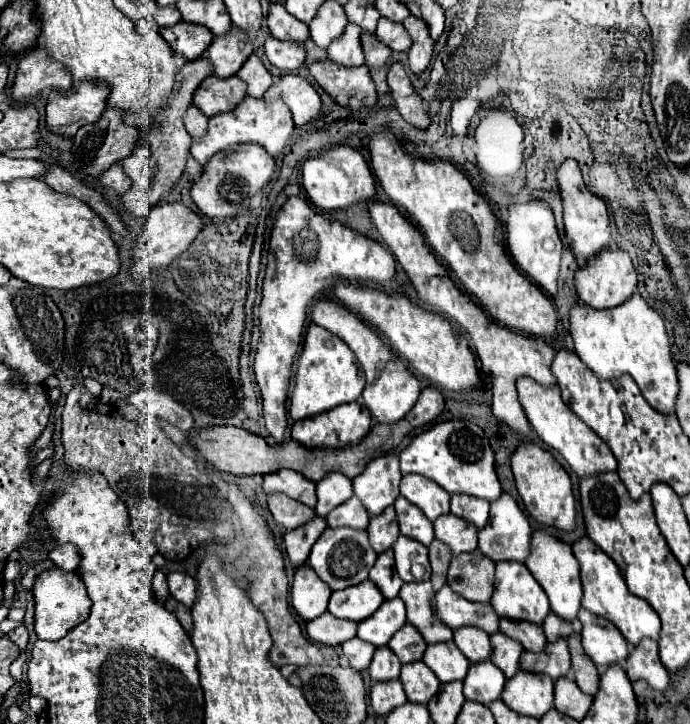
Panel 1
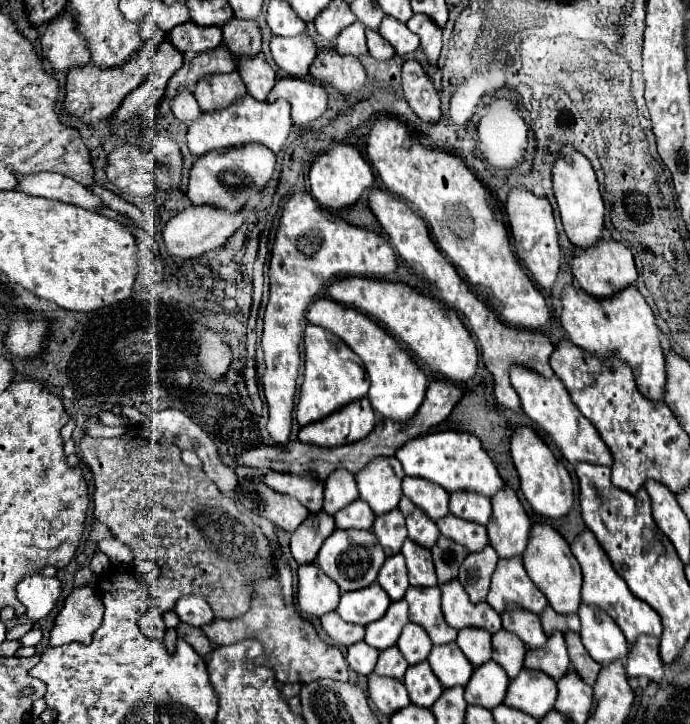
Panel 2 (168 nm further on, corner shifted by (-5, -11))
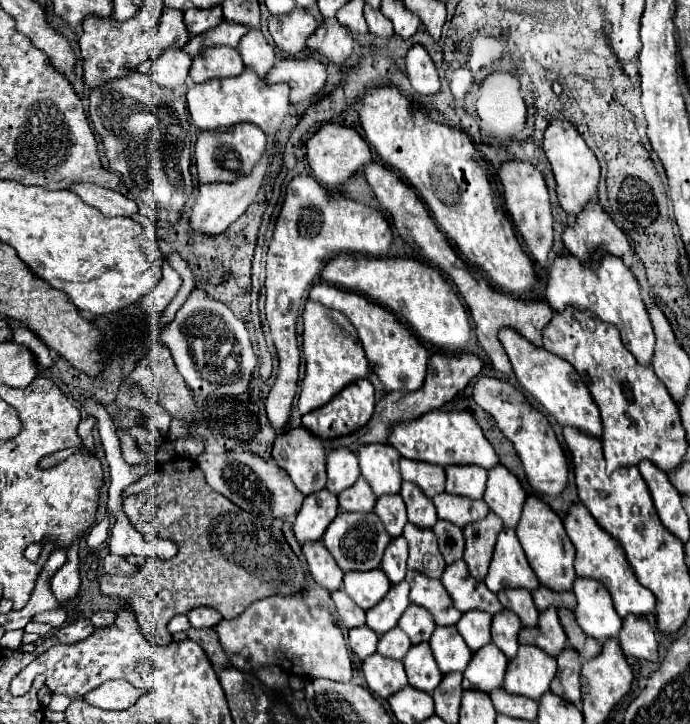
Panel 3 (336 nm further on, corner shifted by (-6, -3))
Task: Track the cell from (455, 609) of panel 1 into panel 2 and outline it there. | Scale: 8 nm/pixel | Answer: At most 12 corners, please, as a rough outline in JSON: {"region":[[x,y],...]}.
{"region":[[457,579],[441,585],[445,621],[457,631],[501,631],[487,603],[473,605]]}

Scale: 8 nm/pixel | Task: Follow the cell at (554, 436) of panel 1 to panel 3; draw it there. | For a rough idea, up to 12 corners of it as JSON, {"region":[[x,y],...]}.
{"region":[[500,329],[518,383],[564,425],[602,435],[600,411],[562,357]]}

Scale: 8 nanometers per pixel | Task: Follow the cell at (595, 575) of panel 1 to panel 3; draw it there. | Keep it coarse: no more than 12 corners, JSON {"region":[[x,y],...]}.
{"region":[[582,503],[568,509],[576,575],[602,581],[620,617],[654,613],[624,549]]}

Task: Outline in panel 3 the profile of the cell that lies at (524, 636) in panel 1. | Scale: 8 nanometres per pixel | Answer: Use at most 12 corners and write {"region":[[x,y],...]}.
{"region":[[524,589],[496,593],[524,627],[536,627],[538,611]]}

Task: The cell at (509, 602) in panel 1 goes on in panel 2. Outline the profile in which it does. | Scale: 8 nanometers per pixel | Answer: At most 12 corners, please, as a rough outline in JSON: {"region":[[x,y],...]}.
{"region":[[499,559],[487,603],[499,615],[541,615],[545,595],[521,559]]}

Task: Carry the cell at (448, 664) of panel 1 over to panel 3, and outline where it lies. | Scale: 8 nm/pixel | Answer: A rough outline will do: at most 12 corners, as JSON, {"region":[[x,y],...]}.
{"region":[[456,625],[436,627],[430,647],[442,673],[464,671],[472,651]]}

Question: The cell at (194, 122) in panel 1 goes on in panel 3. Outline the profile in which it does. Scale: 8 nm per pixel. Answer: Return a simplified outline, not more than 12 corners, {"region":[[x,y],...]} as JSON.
{"region":[[168,47],[156,59],[160,87],[186,89],[192,59],[182,47]]}

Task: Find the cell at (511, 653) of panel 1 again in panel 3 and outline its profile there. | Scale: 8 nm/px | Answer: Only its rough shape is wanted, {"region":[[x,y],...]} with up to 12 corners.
{"region":[[512,611],[492,619],[492,643],[512,659],[518,651],[520,619]]}

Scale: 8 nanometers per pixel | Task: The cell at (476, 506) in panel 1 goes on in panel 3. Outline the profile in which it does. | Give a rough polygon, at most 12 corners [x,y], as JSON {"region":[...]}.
{"region":[[446,467],[446,491],[482,499],[482,467]]}

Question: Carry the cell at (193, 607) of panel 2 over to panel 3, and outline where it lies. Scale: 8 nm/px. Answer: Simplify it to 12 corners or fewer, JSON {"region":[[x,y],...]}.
{"region":[[210,607],[188,613],[192,627],[208,629],[222,621],[222,615]]}

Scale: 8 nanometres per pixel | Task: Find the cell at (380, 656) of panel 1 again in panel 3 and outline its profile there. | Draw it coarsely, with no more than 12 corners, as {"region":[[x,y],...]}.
{"region":[[394,627],[380,637],[378,653],[404,659],[408,635]]}

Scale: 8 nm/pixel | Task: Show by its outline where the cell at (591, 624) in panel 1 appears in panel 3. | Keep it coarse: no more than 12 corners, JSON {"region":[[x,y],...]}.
{"region":[[576,577],[574,615],[600,643],[618,637],[622,619],[596,579]]}

